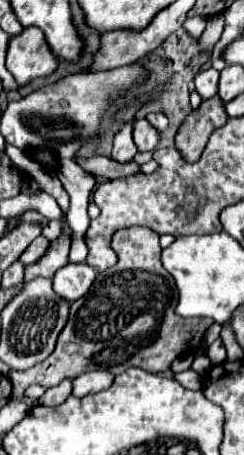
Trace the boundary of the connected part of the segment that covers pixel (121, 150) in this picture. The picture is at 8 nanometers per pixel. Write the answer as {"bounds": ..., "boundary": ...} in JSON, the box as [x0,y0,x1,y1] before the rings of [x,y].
{"bounds":[112,124,136,162],"boundary":[[[124,124],[114,136],[114,150],[112,158],[116,162],[130,162],[136,156],[136,144],[132,140],[132,124]]]}

